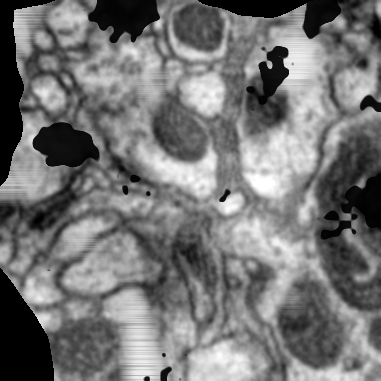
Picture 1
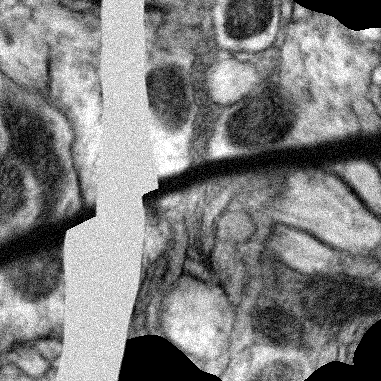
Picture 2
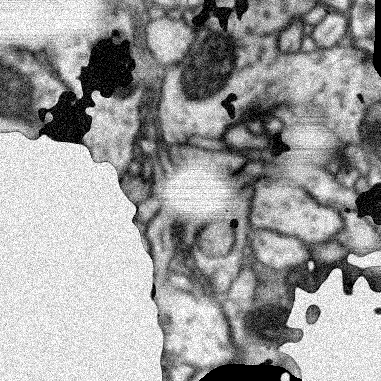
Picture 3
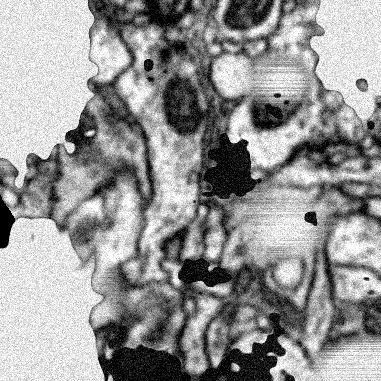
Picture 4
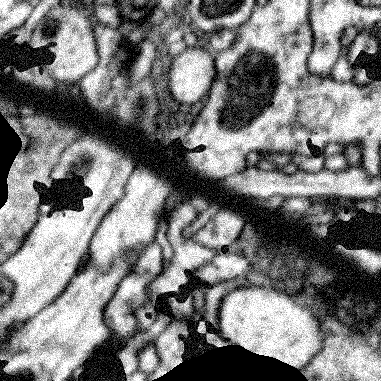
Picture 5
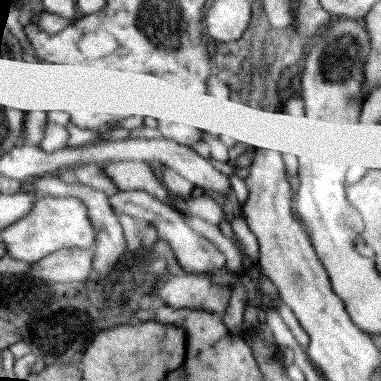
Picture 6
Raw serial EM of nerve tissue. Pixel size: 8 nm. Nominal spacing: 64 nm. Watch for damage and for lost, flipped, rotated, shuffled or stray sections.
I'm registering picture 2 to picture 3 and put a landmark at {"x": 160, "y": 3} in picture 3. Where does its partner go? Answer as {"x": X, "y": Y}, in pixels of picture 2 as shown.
{"x": 226, "y": 45}

